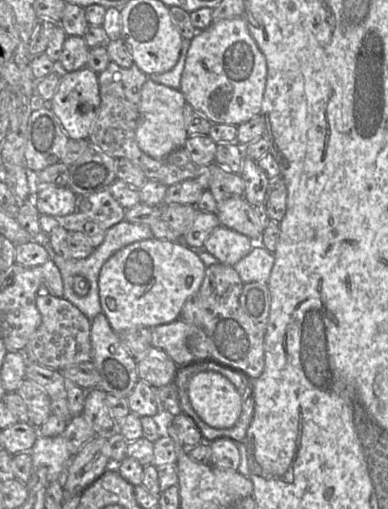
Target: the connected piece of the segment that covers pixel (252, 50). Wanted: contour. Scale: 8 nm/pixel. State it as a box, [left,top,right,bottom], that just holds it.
[180,20,266,126]

